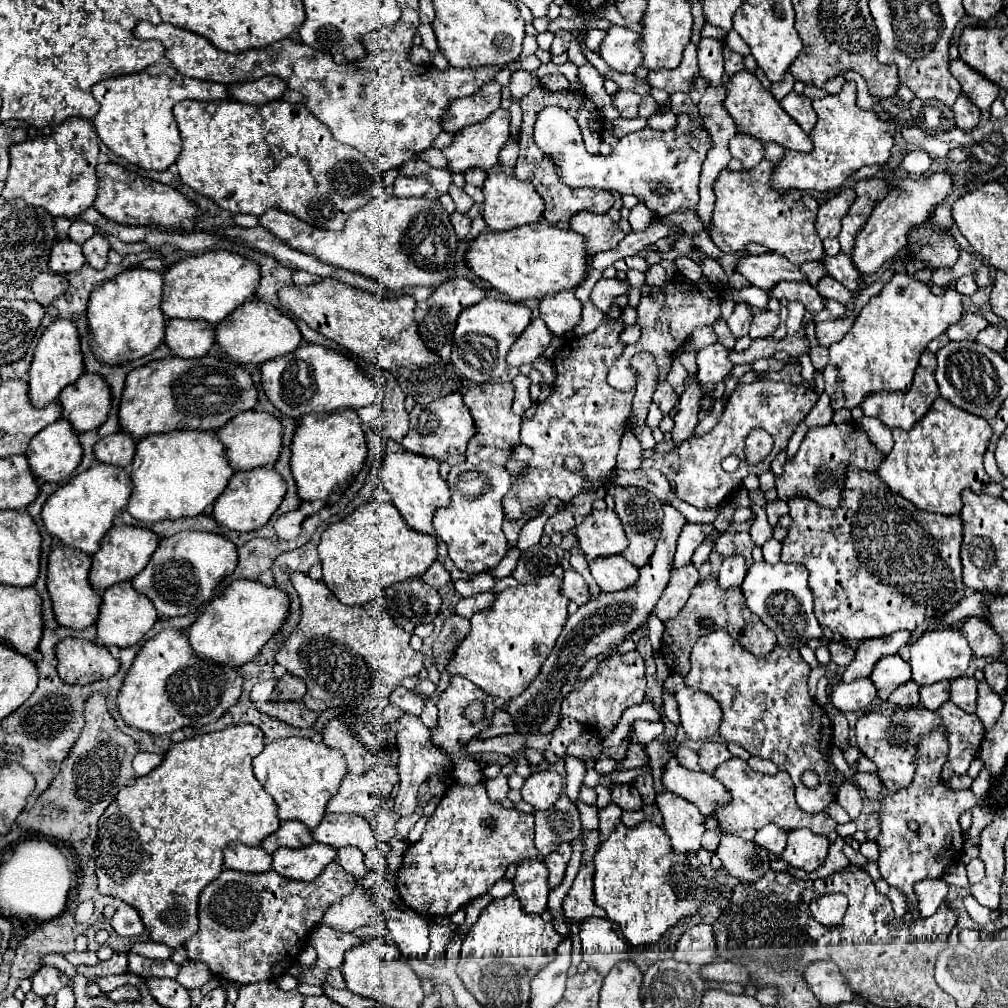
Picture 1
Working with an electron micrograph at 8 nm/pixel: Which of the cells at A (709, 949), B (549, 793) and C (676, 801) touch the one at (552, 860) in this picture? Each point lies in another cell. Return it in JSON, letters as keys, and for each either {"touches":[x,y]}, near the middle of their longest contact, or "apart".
{"A":"apart","B":"apart","C":"apart"}

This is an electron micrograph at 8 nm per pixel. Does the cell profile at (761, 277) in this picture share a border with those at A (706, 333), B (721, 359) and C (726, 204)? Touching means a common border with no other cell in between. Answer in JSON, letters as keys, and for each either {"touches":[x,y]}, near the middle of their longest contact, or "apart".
{"A":"apart","B":"apart","C":{"touches":[784,257]}}

